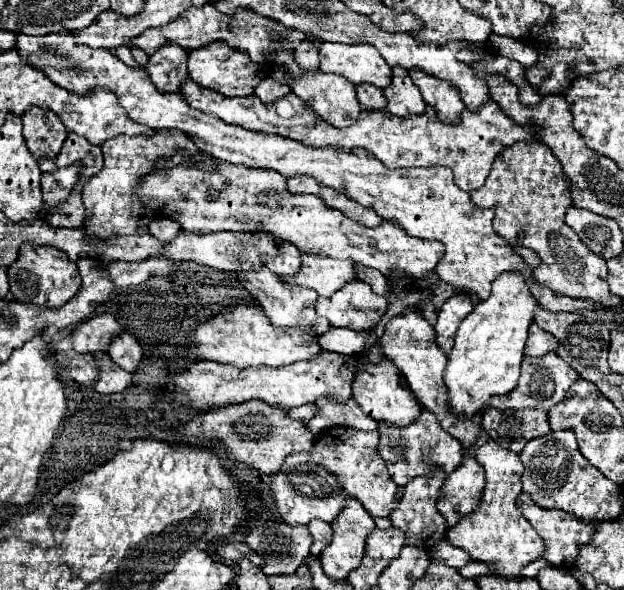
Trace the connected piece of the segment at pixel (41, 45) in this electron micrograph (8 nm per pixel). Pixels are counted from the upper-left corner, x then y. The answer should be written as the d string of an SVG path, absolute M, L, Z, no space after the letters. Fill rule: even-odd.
M68 30L60 34L46 34L46 36L16 36L16 50L24 62L34 66L36 70L44 72L54 84L84 96L90 94L94 88L106 88L118 96L120 106L126 114L148 128L176 128L190 136L190 140L198 146L198 150L212 154L224 162L270 168L280 172L286 178L292 176L312 176L324 186L330 186L338 192L344 192L348 198L356 200L362 206L374 208L382 218L400 224L408 234L428 240L444 242L445 254L434 268L434 272L450 284L458 292L476 294L480 300L488 298L490 284L506 270L520 270L528 278L530 290L534 298L540 302L542 308L550 312L572 312L578 308L596 308L594 302L584 302L568 296L560 296L544 286L540 286L530 270L526 268L524 260L512 252L510 244L494 232L492 218L494 210L480 210L474 208L470 202L470 194L460 190L454 182L452 170L444 166L428 166L428 168L386 168L378 158L368 154L366 150L340 150L340 148L312 148L298 140L276 136L276 134L262 134L250 132L242 126L220 122L220 118L212 114L200 114L186 106L180 94L160 92L148 74L142 68L126 66L112 50L88 48L74 42L76 36Z

